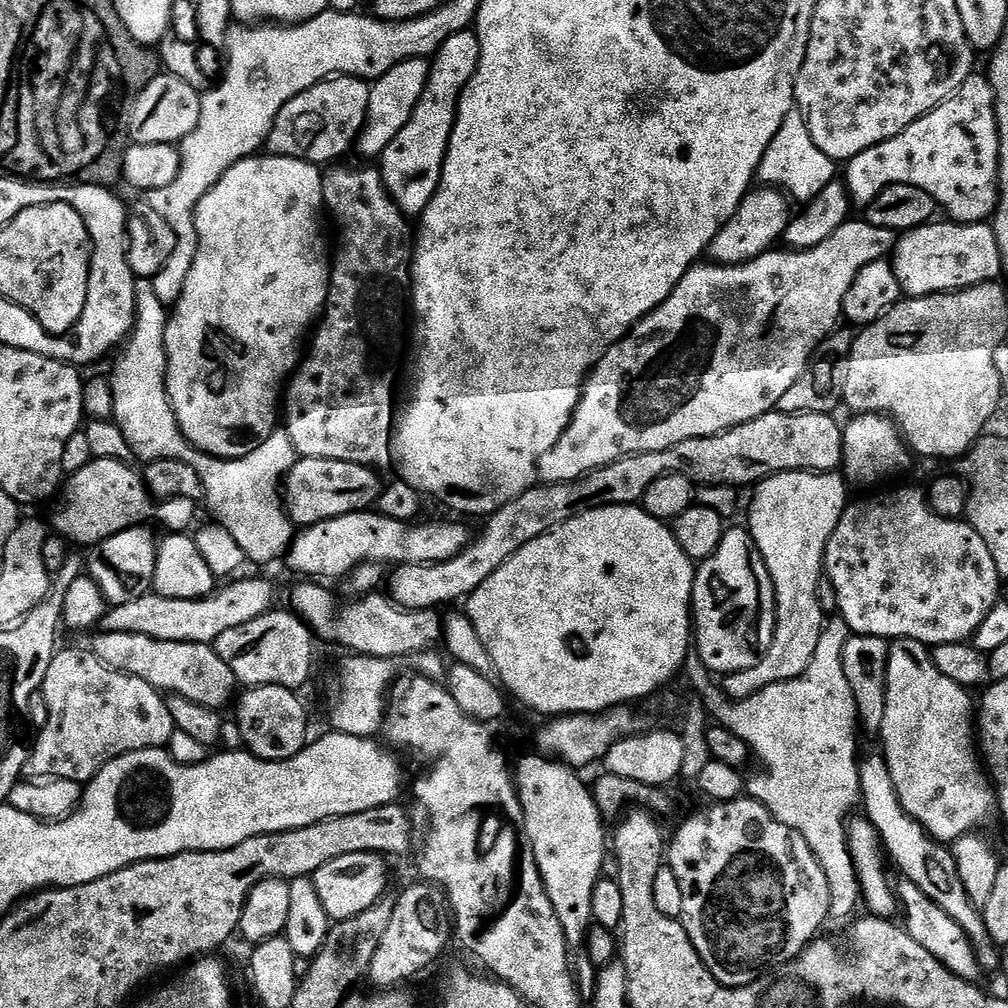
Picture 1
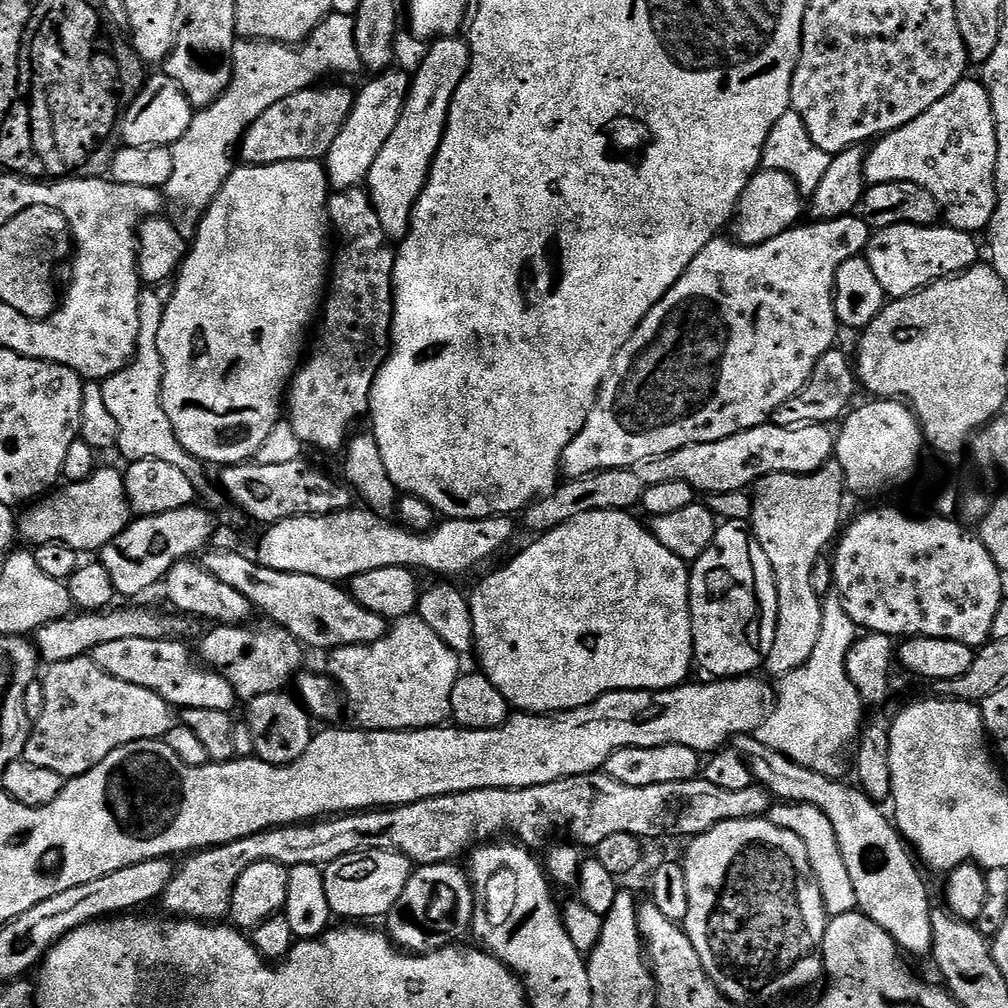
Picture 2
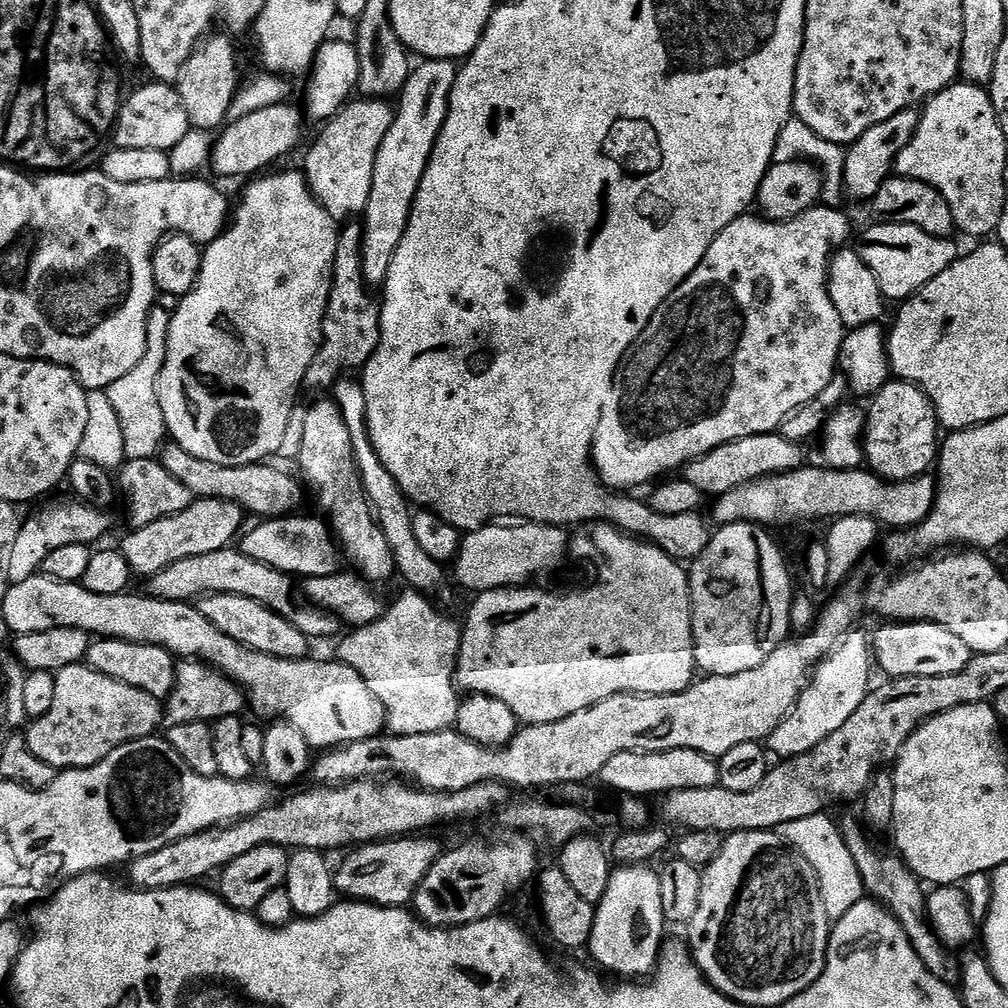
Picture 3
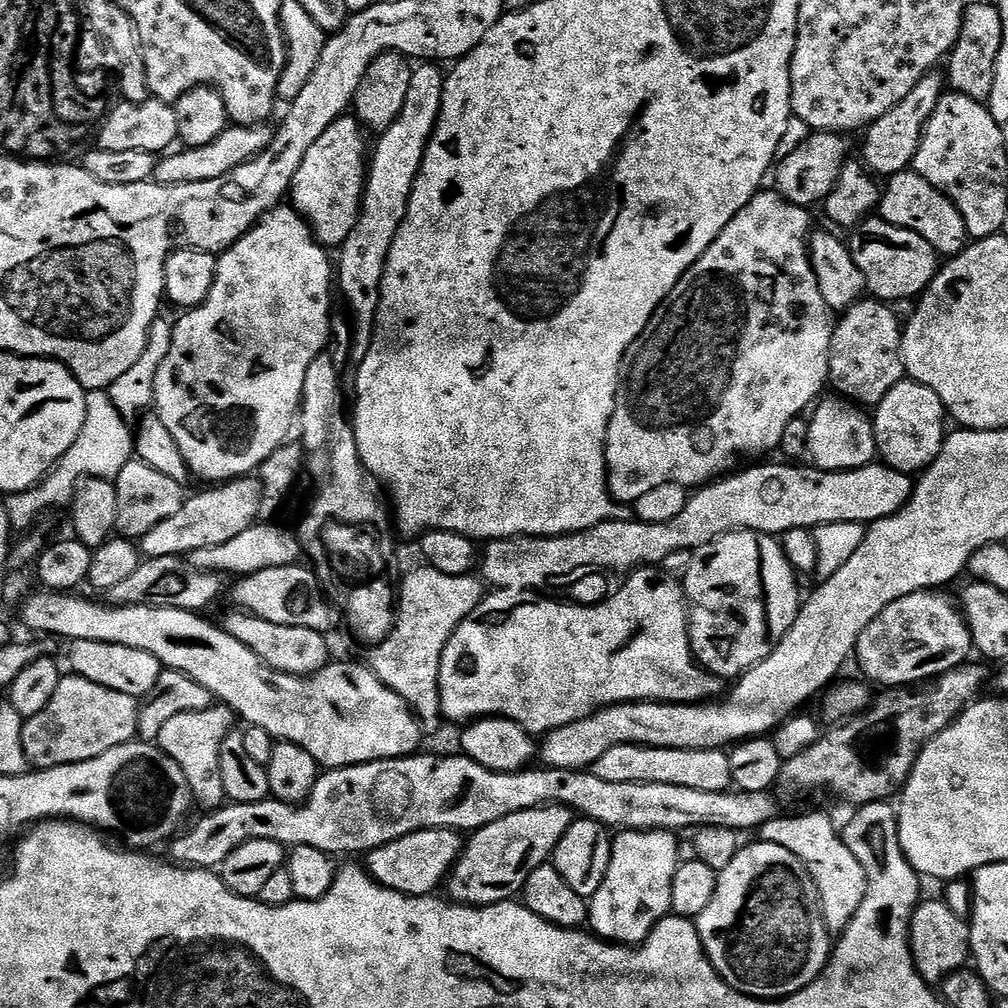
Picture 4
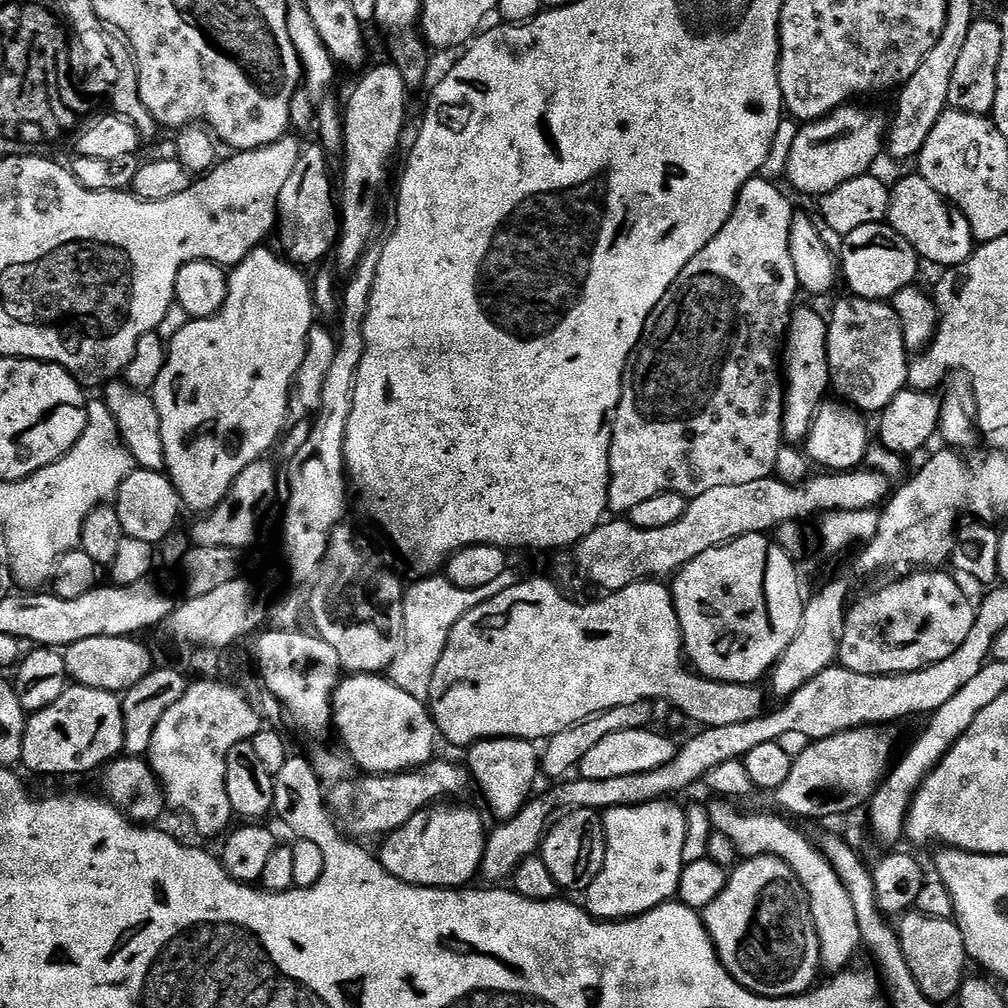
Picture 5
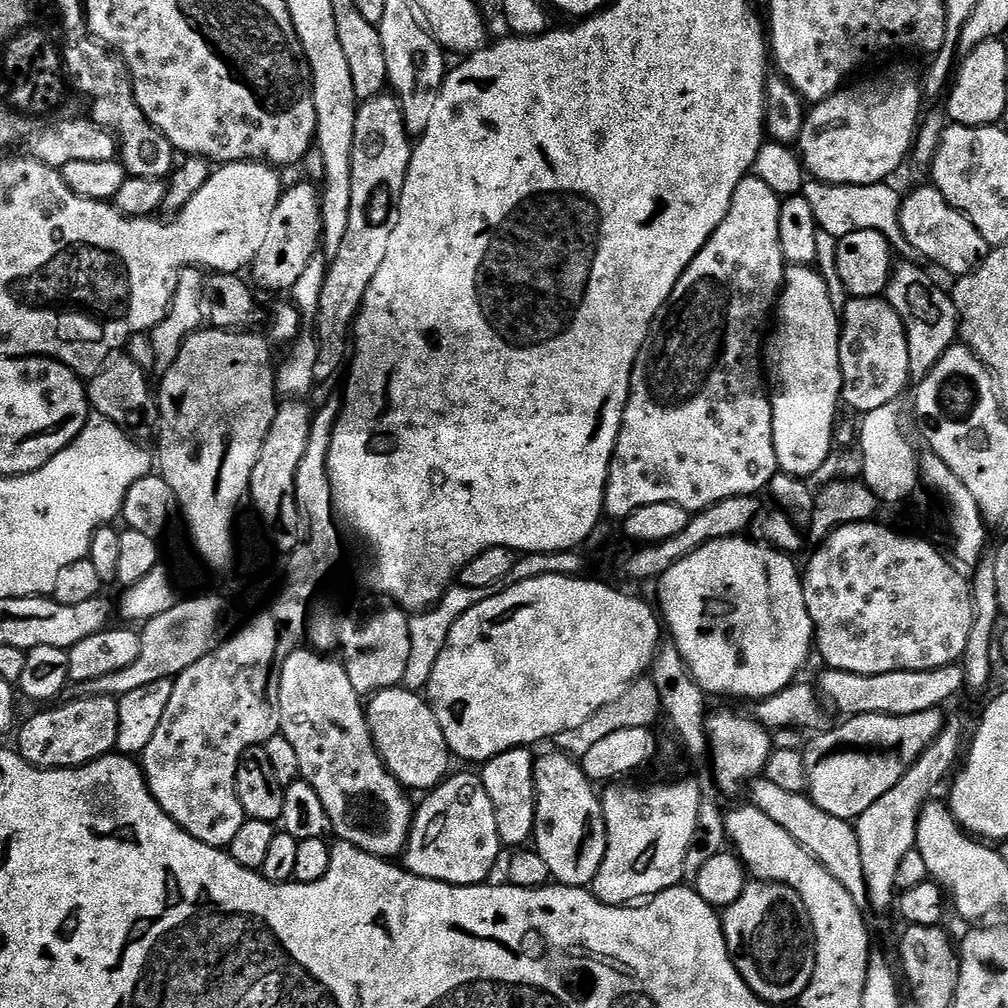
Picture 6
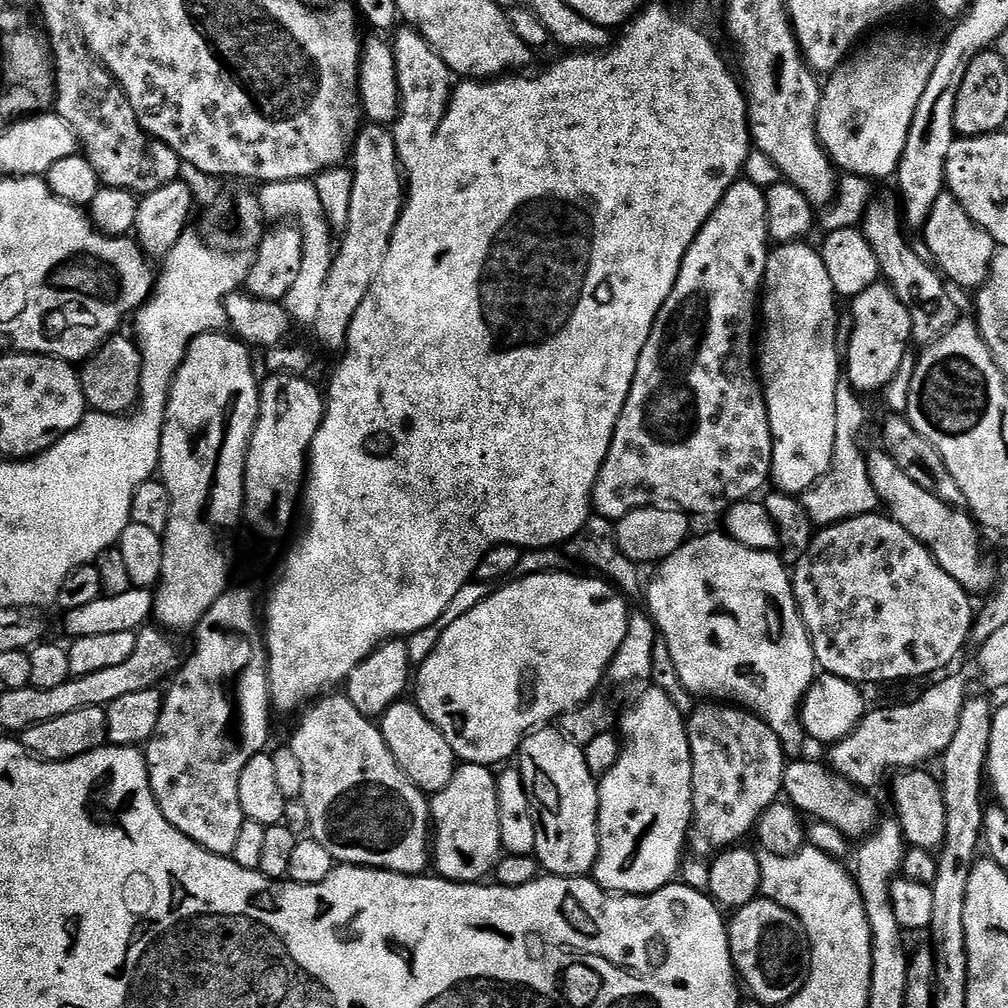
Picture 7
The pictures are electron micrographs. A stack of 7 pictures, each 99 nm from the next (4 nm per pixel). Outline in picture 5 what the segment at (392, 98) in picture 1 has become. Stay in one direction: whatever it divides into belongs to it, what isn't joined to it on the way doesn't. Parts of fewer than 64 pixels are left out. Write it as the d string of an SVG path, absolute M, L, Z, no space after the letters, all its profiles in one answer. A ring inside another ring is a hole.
M314 144L314 146L308 148L305 147L301 151L301 156L298 160L296 166L294 166L293 173L290 174L289 181L282 186L282 194L278 198L278 236L280 232L280 244L279 247L282 249L283 255L287 257L291 263L297 266L305 266L304 264L312 264L311 266L316 266L321 263L329 255L330 250L335 249L338 243L338 237L340 234L340 217L338 215L338 200L337 197L334 195L334 188L332 192L332 178L330 176L330 164L328 162L329 155L327 151L318 144Z

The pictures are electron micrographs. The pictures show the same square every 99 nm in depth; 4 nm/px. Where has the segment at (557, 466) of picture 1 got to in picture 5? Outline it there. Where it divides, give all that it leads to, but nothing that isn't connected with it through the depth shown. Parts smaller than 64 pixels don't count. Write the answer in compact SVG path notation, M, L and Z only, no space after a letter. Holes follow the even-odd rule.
M753 178L750 182L746 182L746 186L742 186L742 190L736 199L734 210L730 214L730 218L726 222L726 226L722 226L722 230L718 230L718 234L714 234L714 238L697 254L696 257L686 266L686 270L682 270L682 274L678 274L678 278L670 286L670 290L666 294L666 298L662 298L662 302L658 302L658 306L654 306L654 310L650 314L650 318L644 327L642 338L638 342L635 352L628 359L628 367L624 373L624 389L620 395L620 401L616 407L616 419L612 421L612 445L610 446L610 454L608 455L608 506L607 511L612 514L627 514L630 510L634 510L634 506L654 498L654 494L666 494L673 492L674 494L682 494L686 497L694 497L698 494L706 494L706 490L714 490L717 486L742 486L745 482L758 482L762 478L772 476L774 473L774 462L778 462L778 450L782 447L784 440L784 390L785 381L782 379L782 368L778 363L778 353L781 351L782 345L788 335L788 327L792 321L792 313L794 305L797 303L796 292L801 291L798 274L794 272L794 258L790 258L790 226L792 225L792 217L794 215L794 207L776 189L777 185L771 180L763 178Z

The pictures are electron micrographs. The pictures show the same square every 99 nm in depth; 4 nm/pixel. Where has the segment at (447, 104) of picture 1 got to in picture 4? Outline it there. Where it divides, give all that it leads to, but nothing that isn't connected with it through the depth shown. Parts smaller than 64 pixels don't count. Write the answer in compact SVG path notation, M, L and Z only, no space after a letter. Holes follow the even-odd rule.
M422 64L413 71L402 113L379 135L375 150L373 147L358 222L354 230L350 230L350 238L346 238L344 245L338 249L338 292L339 295L340 292L344 295L344 300L348 303L347 315L350 317L352 330L350 360L356 366L364 361L372 345L390 246L394 242L394 234L398 234L398 226L402 226L406 218L413 184L420 173L421 160L440 116L445 75L437 68L439 67L434 64Z

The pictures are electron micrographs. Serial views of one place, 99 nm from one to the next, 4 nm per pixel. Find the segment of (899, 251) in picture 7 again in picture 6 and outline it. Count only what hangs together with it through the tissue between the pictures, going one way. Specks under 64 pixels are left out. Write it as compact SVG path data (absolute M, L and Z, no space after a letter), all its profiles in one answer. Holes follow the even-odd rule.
M900 262L893 267L892 277L888 280L886 299L890 307L902 318L906 330L906 346L910 350L909 377L913 381L925 380L938 366L938 358L946 354L957 343L960 331L960 315L954 306L951 295L944 292L932 281L927 267L919 263Z

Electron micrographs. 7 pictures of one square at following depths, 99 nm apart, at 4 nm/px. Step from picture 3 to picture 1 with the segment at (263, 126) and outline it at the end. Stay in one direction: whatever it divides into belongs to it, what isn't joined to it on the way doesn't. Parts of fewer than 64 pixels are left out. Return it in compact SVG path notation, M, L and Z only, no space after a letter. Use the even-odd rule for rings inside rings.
M337 76L315 84L282 106L268 135L267 151L274 156L298 158L317 166L328 166L339 161L336 159L353 151L357 143L367 118L370 94L369 81L360 80L357 76Z

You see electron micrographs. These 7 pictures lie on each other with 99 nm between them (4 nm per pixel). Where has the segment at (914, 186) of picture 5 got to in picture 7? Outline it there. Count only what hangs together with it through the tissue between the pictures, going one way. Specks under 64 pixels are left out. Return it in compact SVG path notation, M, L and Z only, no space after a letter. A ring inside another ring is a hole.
M944 191L938 202L934 202L934 210L930 210L922 235L924 235L924 244L928 247L927 255L953 285L956 283L960 288L978 290L988 281L998 245L994 242L994 238L990 238L990 234L986 234L986 230L982 230L973 222L966 210L962 210L962 206L954 199L951 192Z

